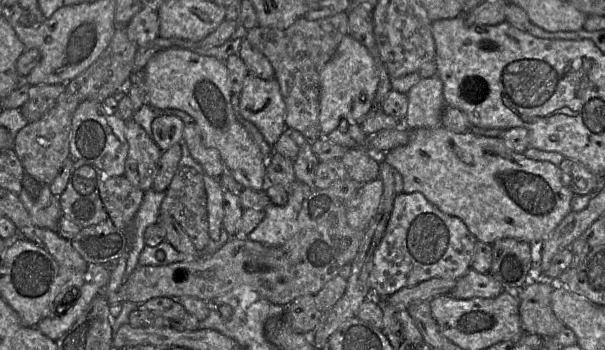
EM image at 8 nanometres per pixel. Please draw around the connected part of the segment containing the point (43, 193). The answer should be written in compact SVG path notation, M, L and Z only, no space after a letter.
M42 184L37 198L32 198L24 188L19 195L33 224L54 232L57 232L59 220L63 216L59 197L52 194L48 184Z

